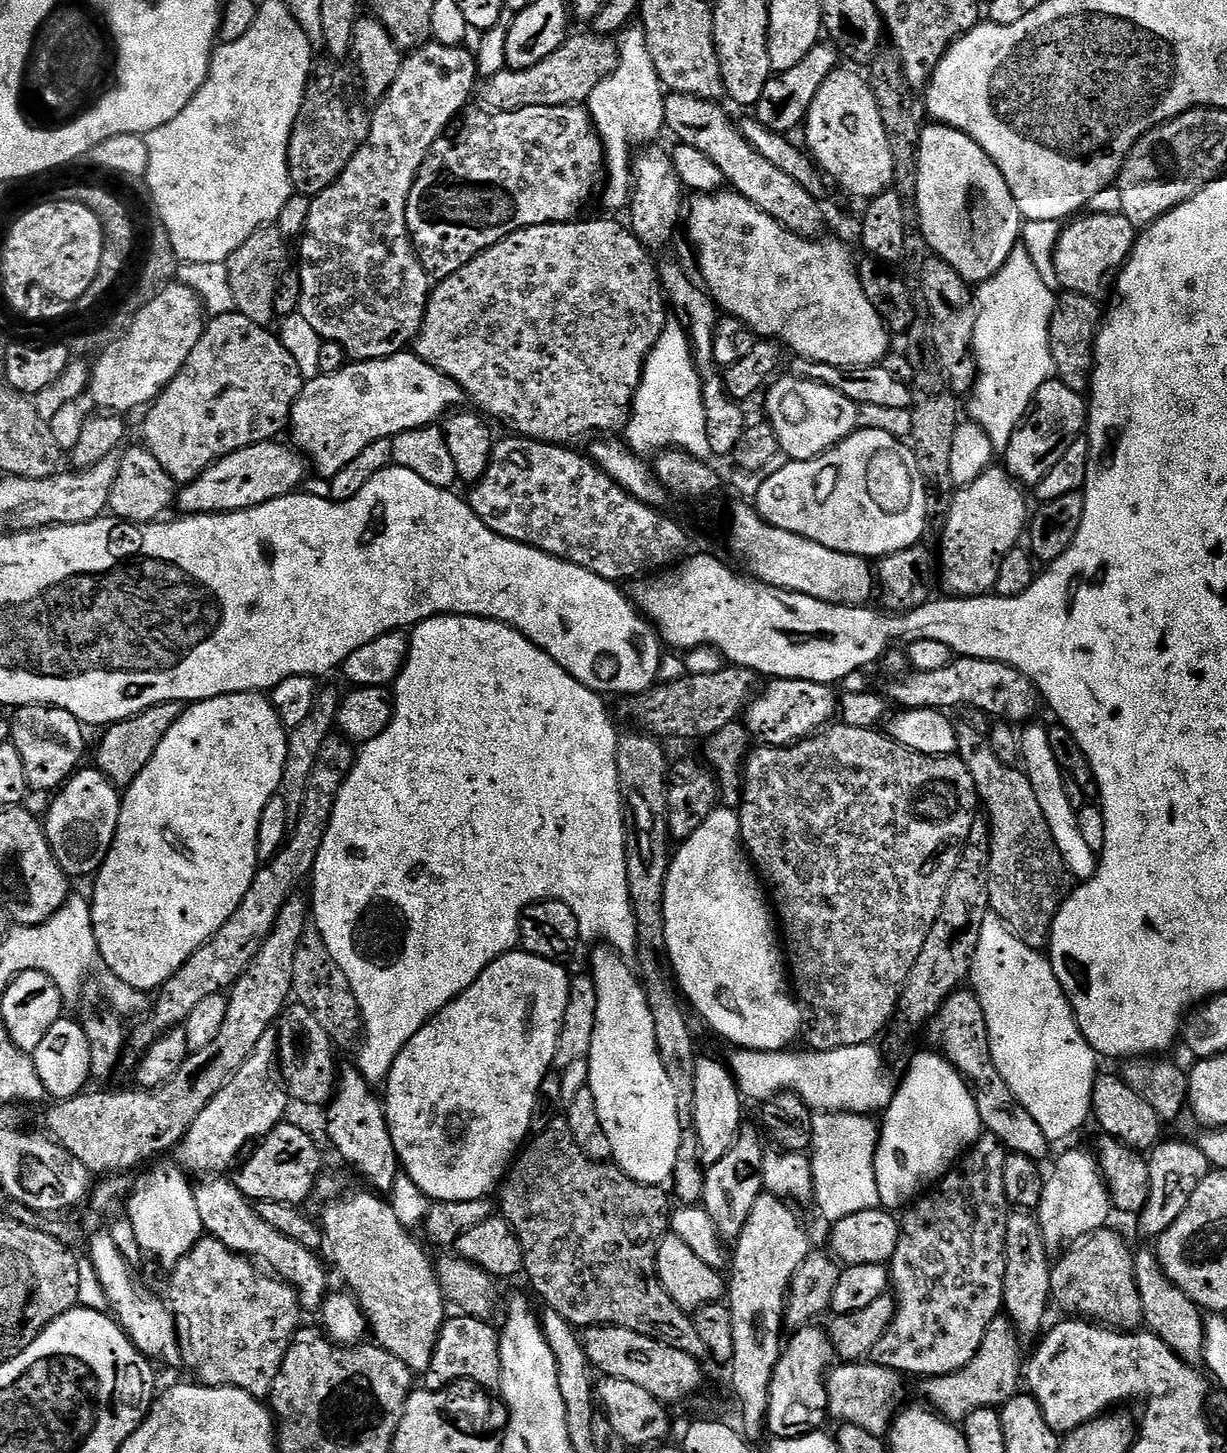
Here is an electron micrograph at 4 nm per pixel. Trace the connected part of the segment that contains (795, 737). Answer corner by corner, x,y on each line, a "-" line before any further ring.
769,679
768,684
748,705
743,713
742,720
753,737
761,736
765,745
773,748
785,748
788,744
797,744
799,740
806,740
816,735
829,722
835,721
838,716
838,696
829,685
810,682
809,680
777,680

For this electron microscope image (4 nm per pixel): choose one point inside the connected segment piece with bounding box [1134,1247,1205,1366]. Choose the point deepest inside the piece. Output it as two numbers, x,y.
1168,1314

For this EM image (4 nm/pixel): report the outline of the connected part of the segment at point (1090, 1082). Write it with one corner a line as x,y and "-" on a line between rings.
988,914
982,922
981,933
978,934
977,952
974,954
970,975
970,983
971,982
971,991
976,993
978,1002
982,1006
982,1014
986,1014
986,1030
990,1030
990,1046
992,1047
994,1066
998,1066
998,1074
1002,1074
1002,1078
1006,1078
1006,1086
1010,1086
1010,1090
1014,1090
1014,1098
1018,1098
1018,1102
1022,1102
1022,1106
1026,1106
1026,1110
1030,1110
1034,1122
1038,1122
1038,1126
1042,1126
1042,1134
1046,1134
1046,1138
1049,1142
1064,1140
1067,1136
1074,1135
1087,1120
1090,1120
1092,1091
1096,1085
1096,1077
1098,1075
1098,1069
1096,1069
1098,1053
1086,1042
1086,1038
1082,1034
1082,1030
1076,1021
1076,1015
1072,1012
1070,1002
1064,996
1062,986
1054,974
1052,961
1048,959
1043,951
1026,946
1026,942
1022,942
1018,939
1018,937
1012,933
1011,928
1005,924
1002,917
995,914

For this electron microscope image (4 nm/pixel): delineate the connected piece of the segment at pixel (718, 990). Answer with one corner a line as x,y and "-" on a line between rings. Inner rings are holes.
717,806
710,814
710,818
706,818
706,822
702,822
702,826
698,826
698,830
694,830
694,834
690,834
690,838
683,841
677,848
680,849
677,852
675,849
674,855
669,861
663,902
665,955
671,966
677,987
681,990
683,997
687,1001
690,1000
703,1020
718,1035
736,1044
734,1046
737,1049
750,1048
759,1052
785,1051
789,1046
795,1045
792,1043
798,1040
801,1035
800,1006
795,995
790,991
790,976
786,971
786,956
782,951
778,924
774,919
774,912
770,907
765,885
762,883
755,867
750,863
749,857
746,855
746,849
740,839
739,811
736,808

